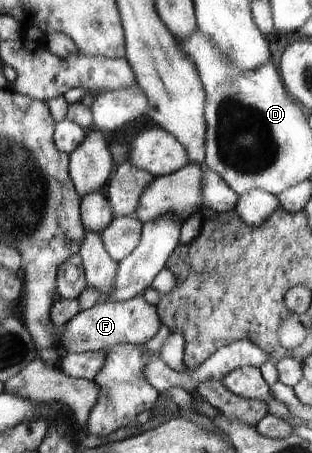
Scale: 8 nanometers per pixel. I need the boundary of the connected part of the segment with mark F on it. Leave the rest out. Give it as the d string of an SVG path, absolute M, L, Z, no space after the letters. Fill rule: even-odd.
M136 296L125 302L104 299L86 311L79 310L78 300L57 298L49 318L52 327L58 330L59 347L63 353L75 354L107 353L120 344L143 346L156 337L162 326L156 307L148 305L143 296Z

